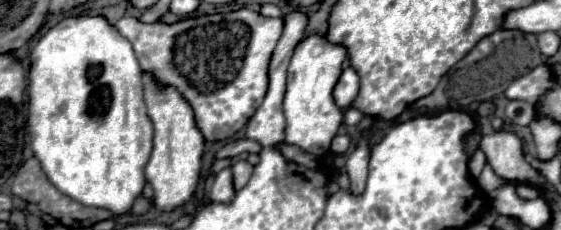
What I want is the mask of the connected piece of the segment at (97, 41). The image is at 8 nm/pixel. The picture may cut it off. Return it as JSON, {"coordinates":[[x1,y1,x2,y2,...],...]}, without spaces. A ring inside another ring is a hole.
{"coordinates":[[79,16,55,24,35,44,29,70,29,118,31,148,49,182,69,198,125,214,145,184,145,166,151,154,153,124,143,100,141,66,131,44,103,18]]}

